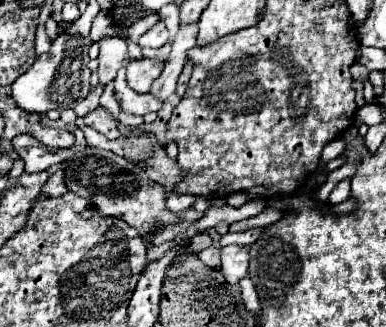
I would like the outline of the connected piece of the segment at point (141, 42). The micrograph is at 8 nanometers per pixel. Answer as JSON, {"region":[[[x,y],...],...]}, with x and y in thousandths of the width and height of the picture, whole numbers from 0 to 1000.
{"region":[[[415,61],[409,73],[399,73],[383,98],[373,98],[363,116],[358,116],[358,141],[373,147],[373,141],[389,141],[389,147],[415,147],[425,141],[435,122],[435,92],[425,80],[425,67]]]}

